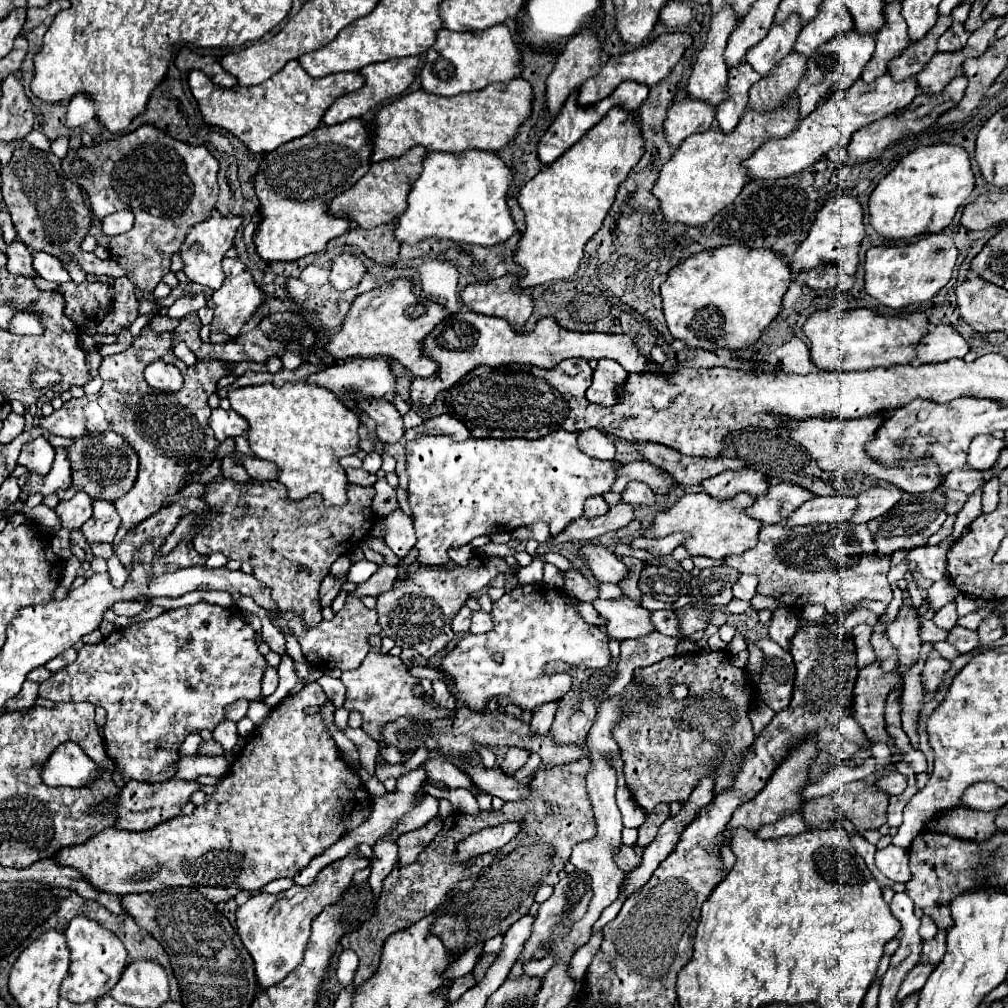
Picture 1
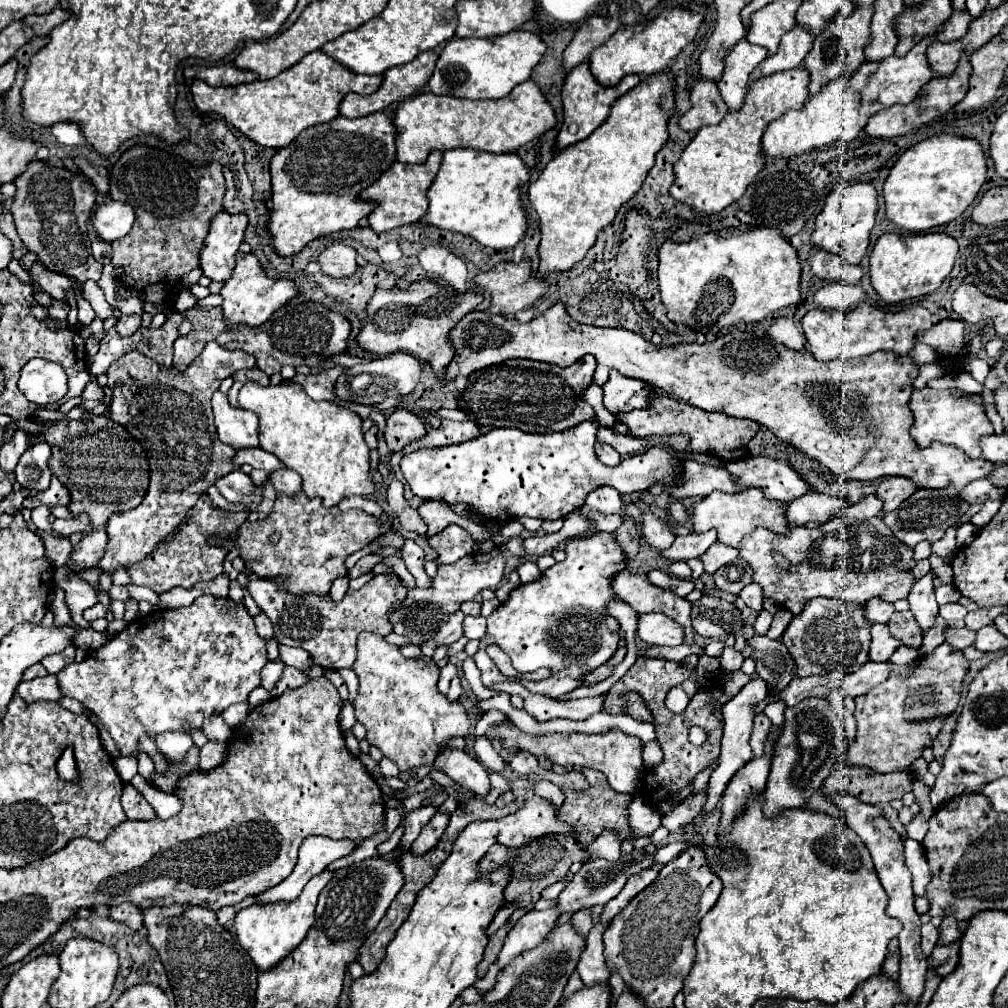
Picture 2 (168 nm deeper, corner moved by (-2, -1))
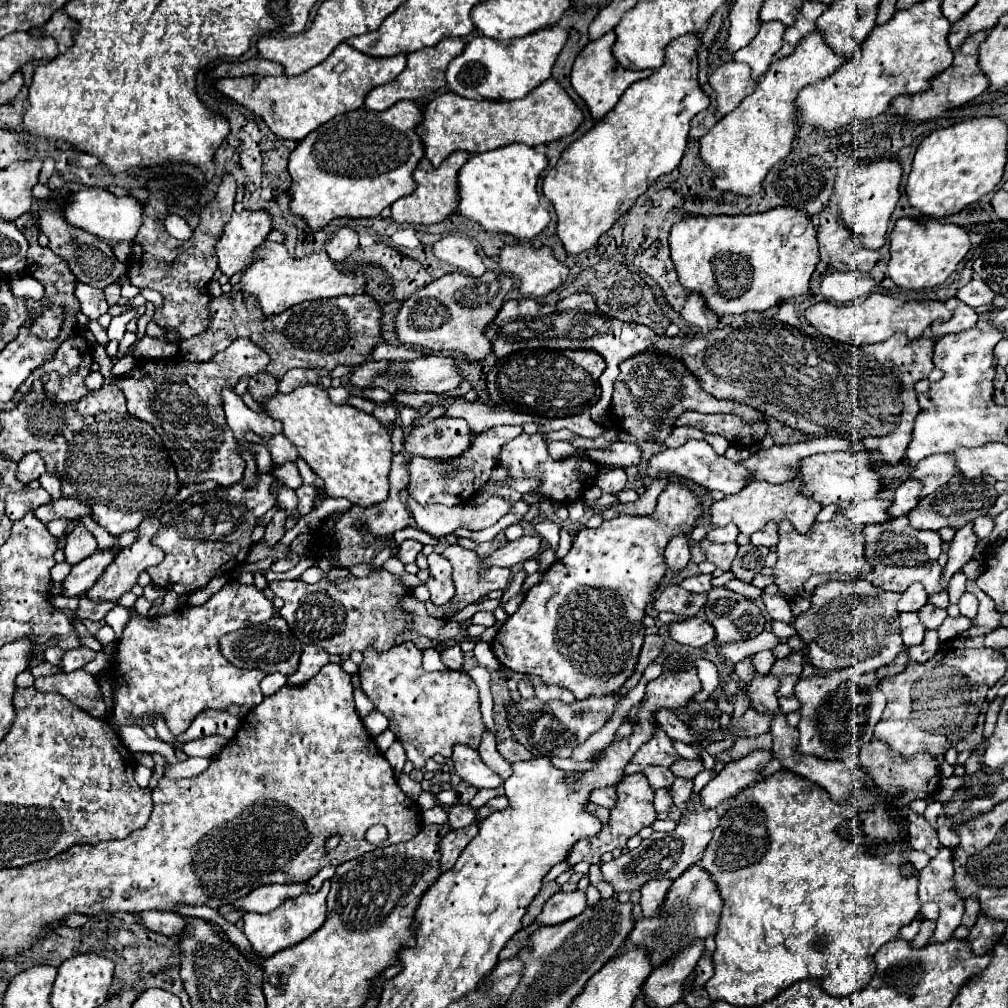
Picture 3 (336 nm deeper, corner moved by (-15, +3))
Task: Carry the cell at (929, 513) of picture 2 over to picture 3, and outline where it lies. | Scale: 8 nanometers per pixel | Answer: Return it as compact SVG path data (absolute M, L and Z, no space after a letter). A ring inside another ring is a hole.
M954 476L950 482L946 482L944 486L940 486L936 492L932 492L930 496L922 498L920 504L908 514L908 520L914 528L920 530L940 530L944 526L952 526L952 528L962 528L968 522L974 522L978 516L984 516L996 502L996 488L990 482L990 476L982 476L982 478L964 478L964 476Z

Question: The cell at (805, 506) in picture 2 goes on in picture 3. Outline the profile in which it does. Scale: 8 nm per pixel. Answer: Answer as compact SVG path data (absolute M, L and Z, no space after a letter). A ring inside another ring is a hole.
M864 500L864 502L856 502L856 504L840 504L838 508L854 520L854 524L884 524L890 522L892 516L888 512L890 508L890 500Z

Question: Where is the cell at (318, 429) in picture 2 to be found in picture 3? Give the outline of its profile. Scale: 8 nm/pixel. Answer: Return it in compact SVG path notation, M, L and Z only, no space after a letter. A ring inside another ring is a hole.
M300 386L290 394L276 394L262 404L270 416L284 424L284 436L298 448L306 464L324 480L326 496L346 498L354 506L370 508L388 498L388 472L392 460L390 430L372 414L348 404L334 404L322 386Z

